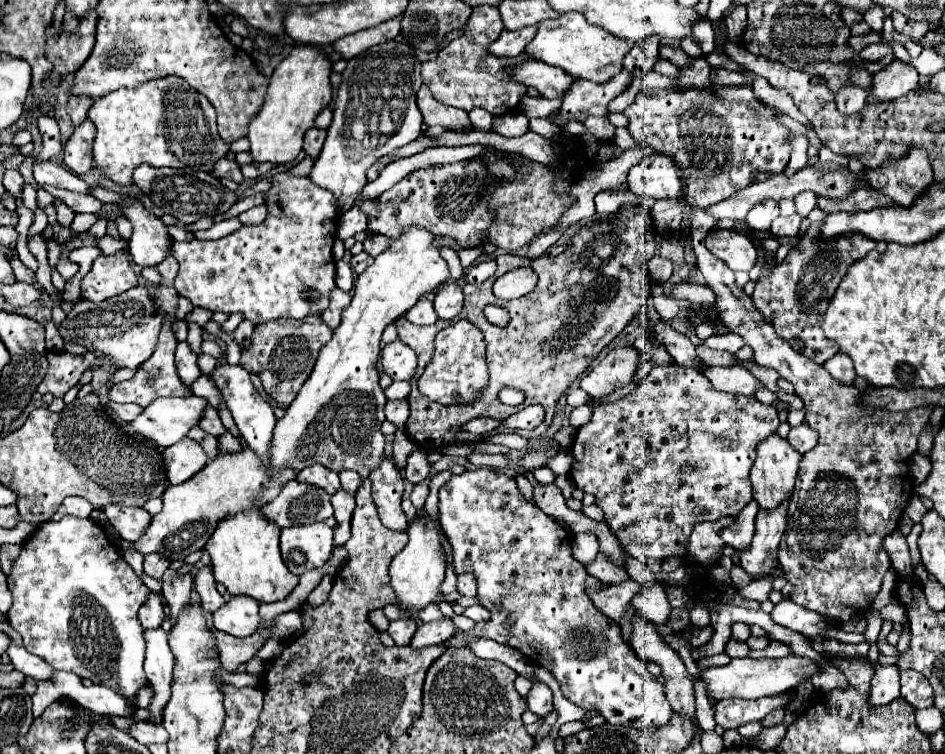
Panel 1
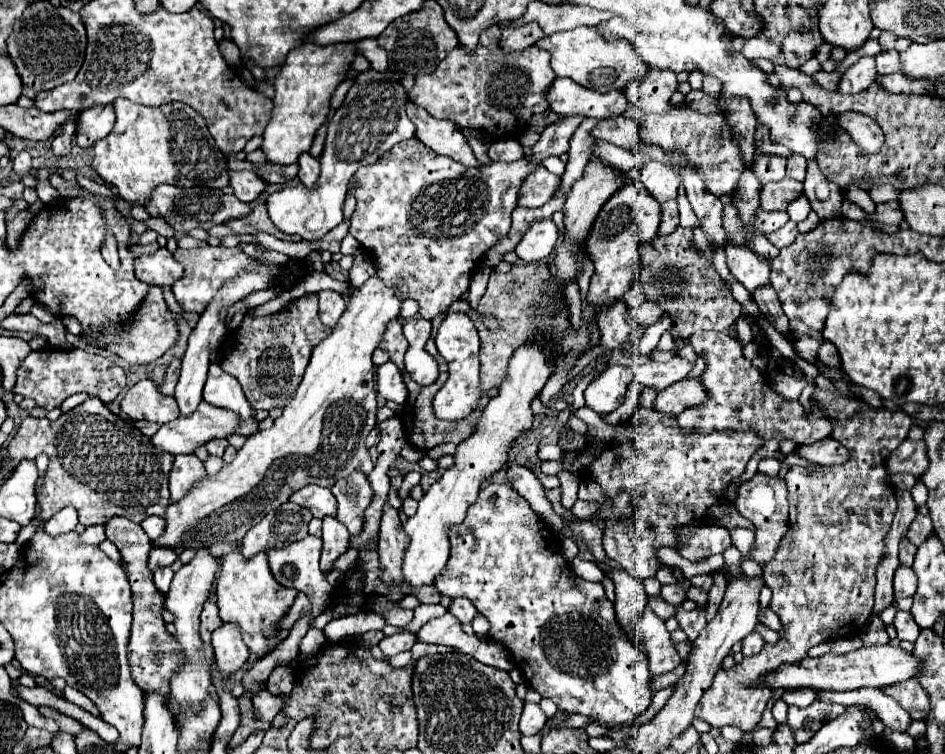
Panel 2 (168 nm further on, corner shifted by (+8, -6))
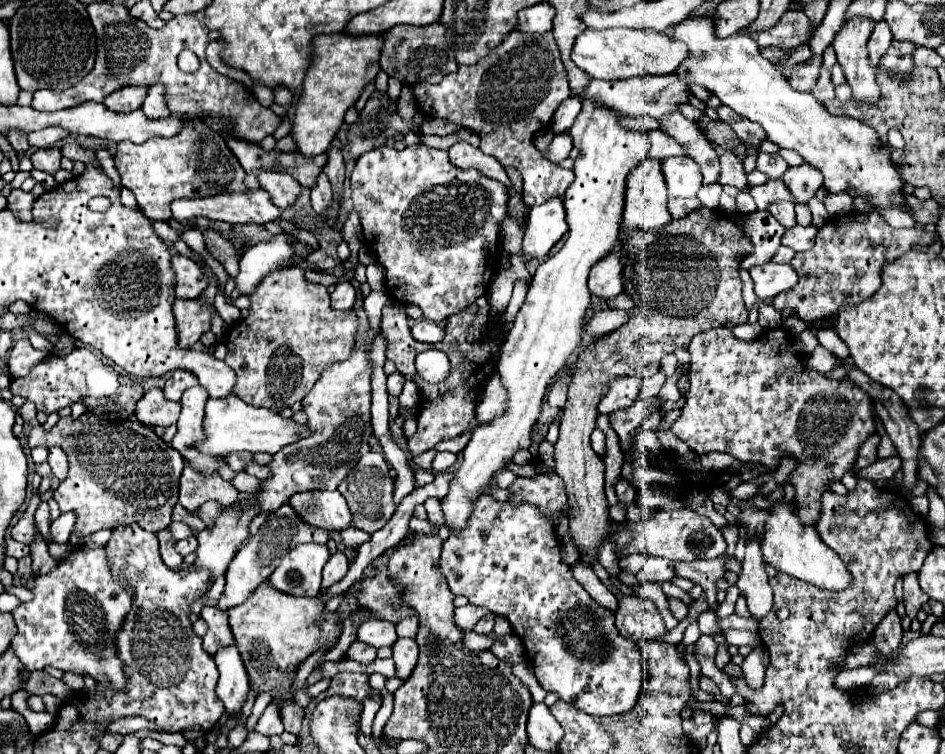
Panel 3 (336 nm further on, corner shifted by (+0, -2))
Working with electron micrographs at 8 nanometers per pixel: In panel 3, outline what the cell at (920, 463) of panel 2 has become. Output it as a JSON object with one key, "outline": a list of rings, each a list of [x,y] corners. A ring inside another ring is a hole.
{"outline":[[[889,456],[889,458],[879,458],[879,462],[873,462],[871,466],[863,468],[857,472],[857,478],[867,478],[867,480],[889,480],[895,476],[895,472],[901,468],[901,458],[899,456]]]}

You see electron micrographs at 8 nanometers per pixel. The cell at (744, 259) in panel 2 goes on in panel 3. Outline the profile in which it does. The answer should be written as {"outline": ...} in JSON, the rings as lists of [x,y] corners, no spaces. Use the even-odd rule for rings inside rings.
{"outline":[[[773,260],[765,262],[763,266],[753,266],[749,270],[753,284],[755,284],[755,294],[759,300],[773,300],[779,292],[789,290],[797,284],[797,274],[789,264],[777,264]]]}

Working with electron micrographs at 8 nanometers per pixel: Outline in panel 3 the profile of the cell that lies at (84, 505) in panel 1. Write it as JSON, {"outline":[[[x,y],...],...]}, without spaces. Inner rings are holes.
{"outline":[[[67,512],[67,514],[61,514],[57,520],[51,522],[51,536],[53,536],[53,542],[67,542],[71,532],[73,532],[73,526],[77,522],[77,516],[73,512]]]}

